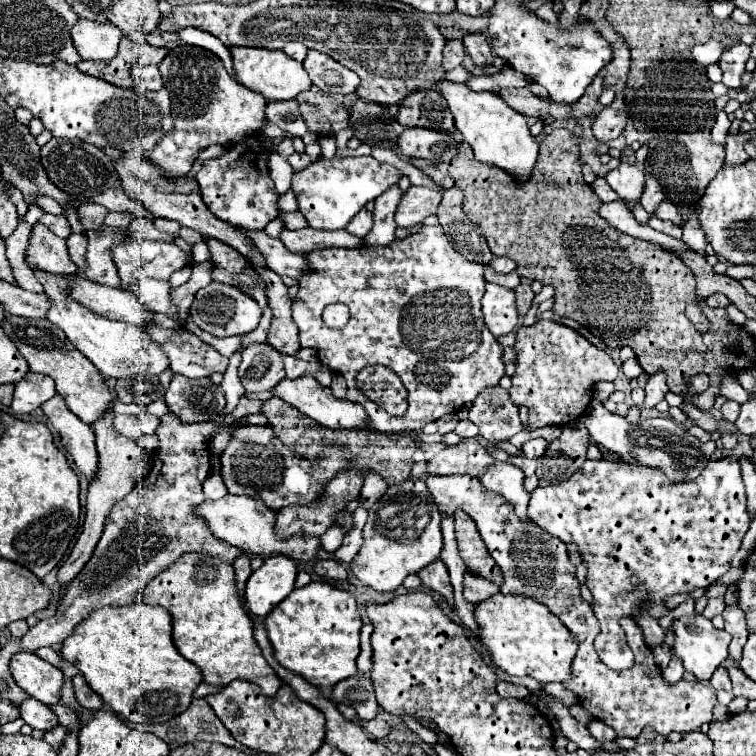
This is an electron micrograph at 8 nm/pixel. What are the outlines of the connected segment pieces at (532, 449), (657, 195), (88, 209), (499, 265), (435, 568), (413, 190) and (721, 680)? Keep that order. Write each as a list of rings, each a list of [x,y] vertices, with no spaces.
[[[529,439],[529,441],[521,447],[521,451],[523,451],[525,457],[533,459],[533,457],[541,457],[541,455],[545,453],[545,447],[547,447],[547,445],[549,445],[549,443],[547,443],[545,439]]]
[[[647,173],[647,179],[645,179],[645,191],[643,191],[643,199],[641,199],[641,205],[645,207],[645,211],[649,215],[655,215],[659,203],[665,199],[665,193],[661,189],[661,185]]]
[[[81,203],[81,205],[77,207],[77,215],[81,217],[81,223],[83,223],[83,227],[85,227],[87,231],[101,227],[107,213],[109,213],[109,211],[107,211],[103,205],[99,205],[99,203]]]
[[[495,257],[495,259],[491,261],[491,265],[493,265],[493,269],[495,269],[497,273],[511,273],[511,271],[515,271],[515,263],[513,263],[513,259],[509,259],[509,257]]]
[[[437,561],[437,563],[431,563],[429,567],[425,567],[425,571],[419,571],[419,579],[425,587],[441,593],[447,603],[455,609],[455,599],[453,599],[453,587],[451,587],[451,581],[449,581],[449,573],[447,573],[447,567],[443,561]]]
[[[409,187],[409,191],[405,191],[397,207],[395,223],[399,227],[421,225],[425,217],[437,213],[439,203],[441,203],[441,193],[431,191],[427,187]]]
[[[719,667],[719,669],[713,673],[713,677],[711,677],[709,681],[711,681],[711,685],[713,685],[715,689],[731,691],[731,679],[729,679],[729,675],[727,675],[727,669],[725,669],[725,667]]]

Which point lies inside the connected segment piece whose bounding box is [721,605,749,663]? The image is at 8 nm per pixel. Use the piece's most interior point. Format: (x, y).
(734, 618)

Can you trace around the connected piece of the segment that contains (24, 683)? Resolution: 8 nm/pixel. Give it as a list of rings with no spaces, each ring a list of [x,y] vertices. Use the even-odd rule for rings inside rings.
[[[21,651],[11,659],[11,673],[15,683],[31,697],[45,705],[55,705],[61,699],[63,671],[43,661],[35,653]]]

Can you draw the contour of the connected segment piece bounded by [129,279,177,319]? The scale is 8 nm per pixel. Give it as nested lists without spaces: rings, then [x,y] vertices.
[[[145,279],[139,281],[135,285],[129,287],[131,293],[135,293],[135,297],[145,303],[145,307],[153,313],[165,313],[173,319],[177,319],[177,311],[169,299],[169,291],[171,285],[167,281],[157,281],[157,279]]]

